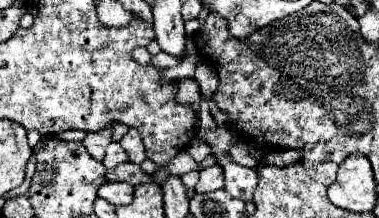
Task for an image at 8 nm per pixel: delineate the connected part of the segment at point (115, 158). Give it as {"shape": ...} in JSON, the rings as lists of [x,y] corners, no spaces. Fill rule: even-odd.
{"shape":[[[112,142],[108,148],[106,148],[106,156],[102,160],[102,164],[106,166],[106,170],[114,170],[118,164],[126,162],[128,160],[128,154],[124,152],[124,148],[118,144],[118,142]]]}

